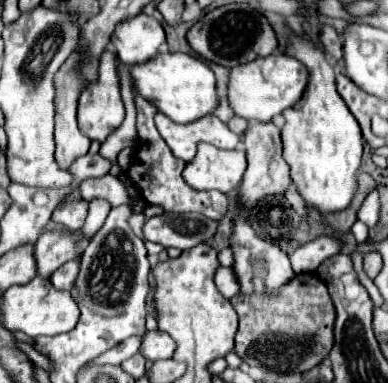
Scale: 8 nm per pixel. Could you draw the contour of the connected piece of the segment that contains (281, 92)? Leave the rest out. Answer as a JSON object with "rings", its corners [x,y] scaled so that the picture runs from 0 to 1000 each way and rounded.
{"rings":[[[701,141],[670,157],[649,157],[639,167],[613,167],[593,178],[588,198],[588,272],[598,292],[629,313],[696,319],[711,298],[727,298],[737,282],[763,272],[778,256],[789,230],[794,188],[778,162],[747,151],[737,141]]]}

